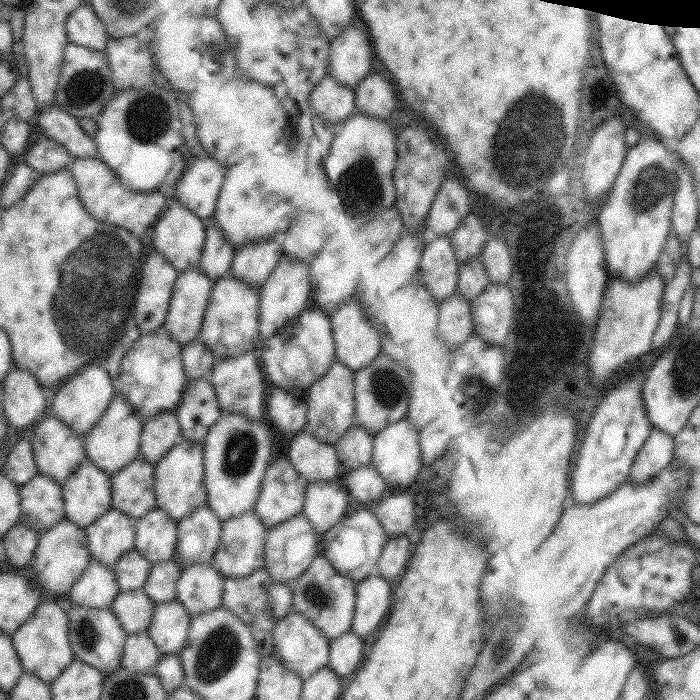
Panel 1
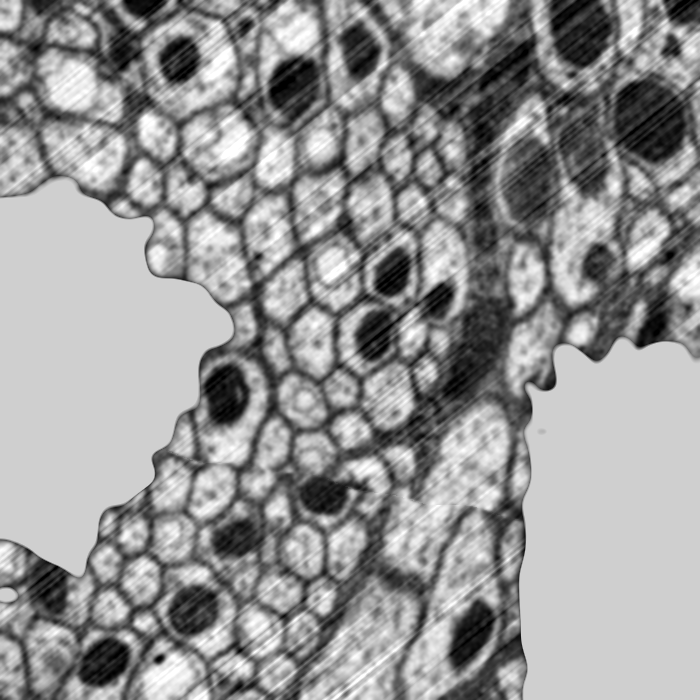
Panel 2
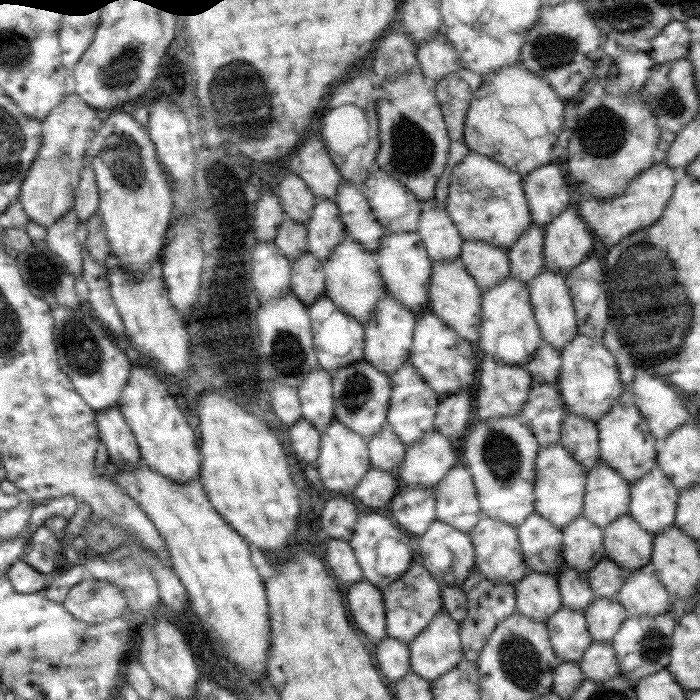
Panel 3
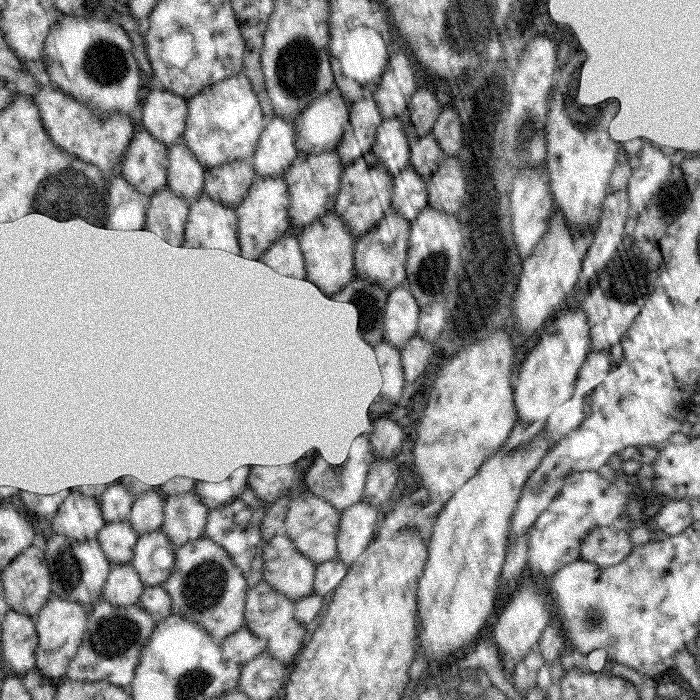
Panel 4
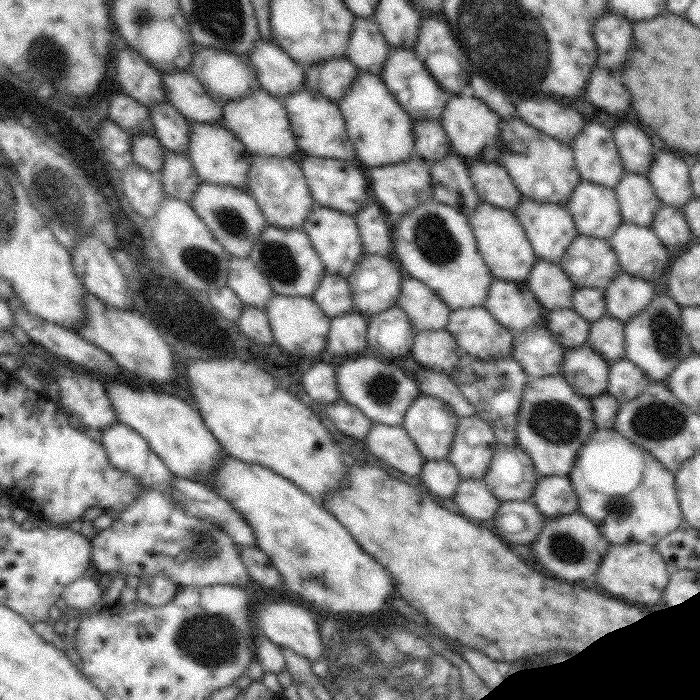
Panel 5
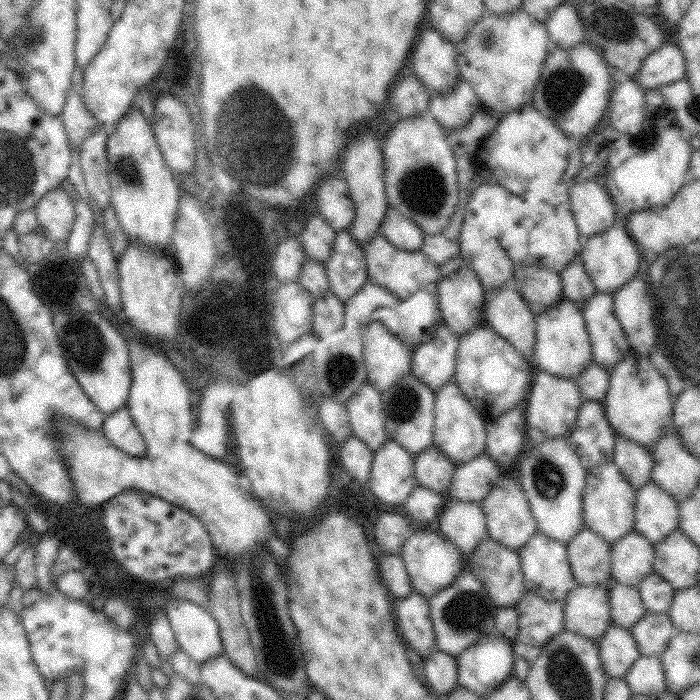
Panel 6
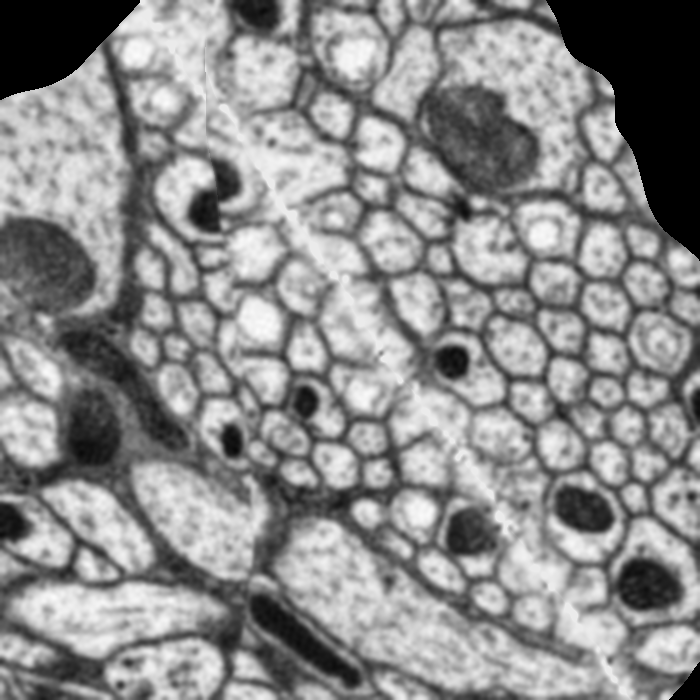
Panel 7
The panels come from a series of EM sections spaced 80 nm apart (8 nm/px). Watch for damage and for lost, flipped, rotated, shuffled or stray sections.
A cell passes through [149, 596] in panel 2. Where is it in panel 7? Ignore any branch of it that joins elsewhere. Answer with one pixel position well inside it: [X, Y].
[608, 461]

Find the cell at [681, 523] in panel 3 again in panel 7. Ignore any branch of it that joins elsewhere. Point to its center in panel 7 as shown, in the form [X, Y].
[647, 288]

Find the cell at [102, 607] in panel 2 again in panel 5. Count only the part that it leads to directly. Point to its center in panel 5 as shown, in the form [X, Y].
[627, 382]

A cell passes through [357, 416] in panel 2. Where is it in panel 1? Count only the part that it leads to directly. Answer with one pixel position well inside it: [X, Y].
[365, 484]

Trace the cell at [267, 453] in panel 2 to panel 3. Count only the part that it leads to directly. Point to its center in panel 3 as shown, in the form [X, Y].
[456, 504]

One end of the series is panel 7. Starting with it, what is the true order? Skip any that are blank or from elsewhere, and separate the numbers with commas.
7, 6, 1, 3, 4, 5, 2

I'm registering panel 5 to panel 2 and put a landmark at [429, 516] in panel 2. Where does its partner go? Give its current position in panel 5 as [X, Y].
[300, 460]

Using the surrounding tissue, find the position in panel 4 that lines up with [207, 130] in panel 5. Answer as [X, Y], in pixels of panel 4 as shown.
[365, 154]

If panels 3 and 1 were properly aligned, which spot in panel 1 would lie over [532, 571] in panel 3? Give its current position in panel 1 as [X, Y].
[211, 556]

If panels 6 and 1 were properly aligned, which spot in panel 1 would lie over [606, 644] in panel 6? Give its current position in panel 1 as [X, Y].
[176, 631]

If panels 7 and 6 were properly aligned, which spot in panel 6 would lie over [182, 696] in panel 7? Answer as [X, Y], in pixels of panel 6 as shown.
[154, 556]

